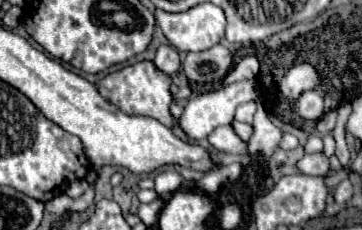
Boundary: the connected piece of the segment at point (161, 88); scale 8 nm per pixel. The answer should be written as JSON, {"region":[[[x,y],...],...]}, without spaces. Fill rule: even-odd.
{"region":[[[142,60],[142,62],[128,64],[118,72],[106,74],[96,82],[96,88],[108,102],[112,102],[122,112],[134,114],[134,116],[156,116],[158,122],[172,128],[172,126],[178,126],[178,120],[170,114],[170,104],[174,100],[174,94],[170,92],[170,84],[172,84],[172,78],[166,72],[158,70],[154,62]]]}

